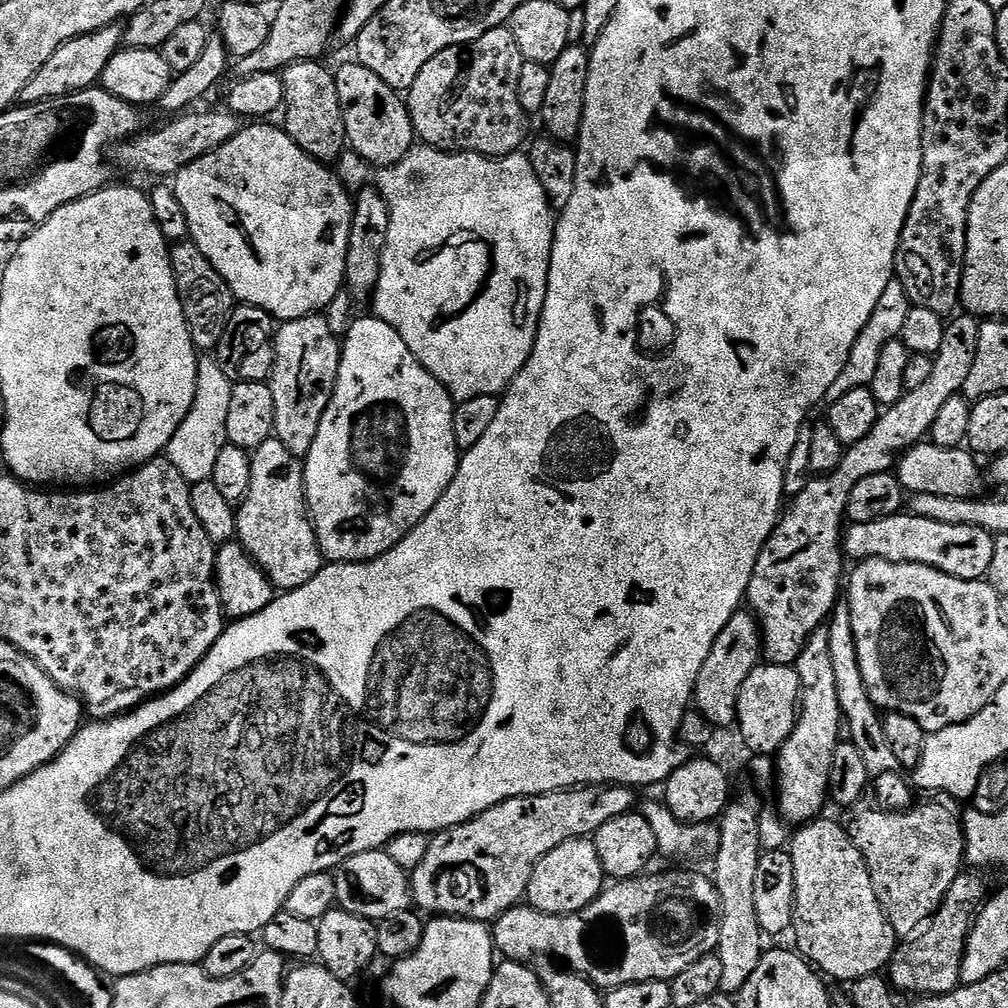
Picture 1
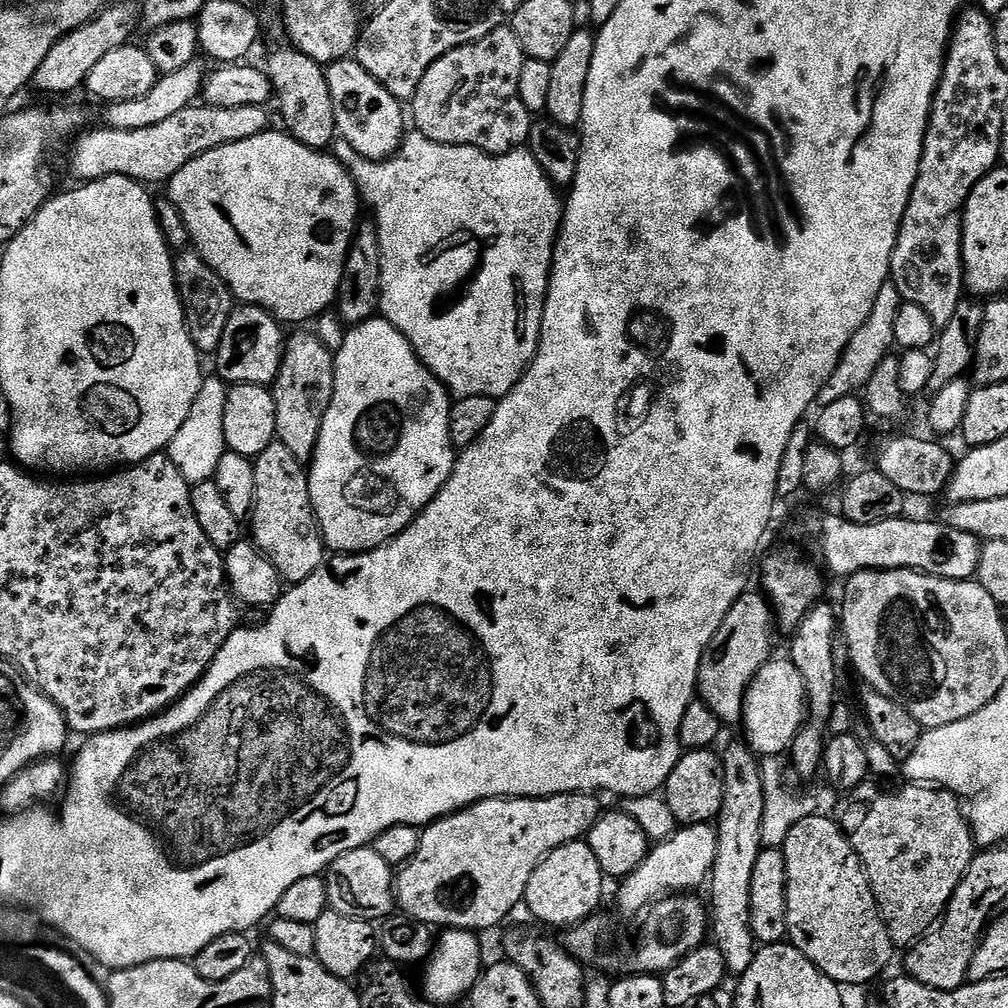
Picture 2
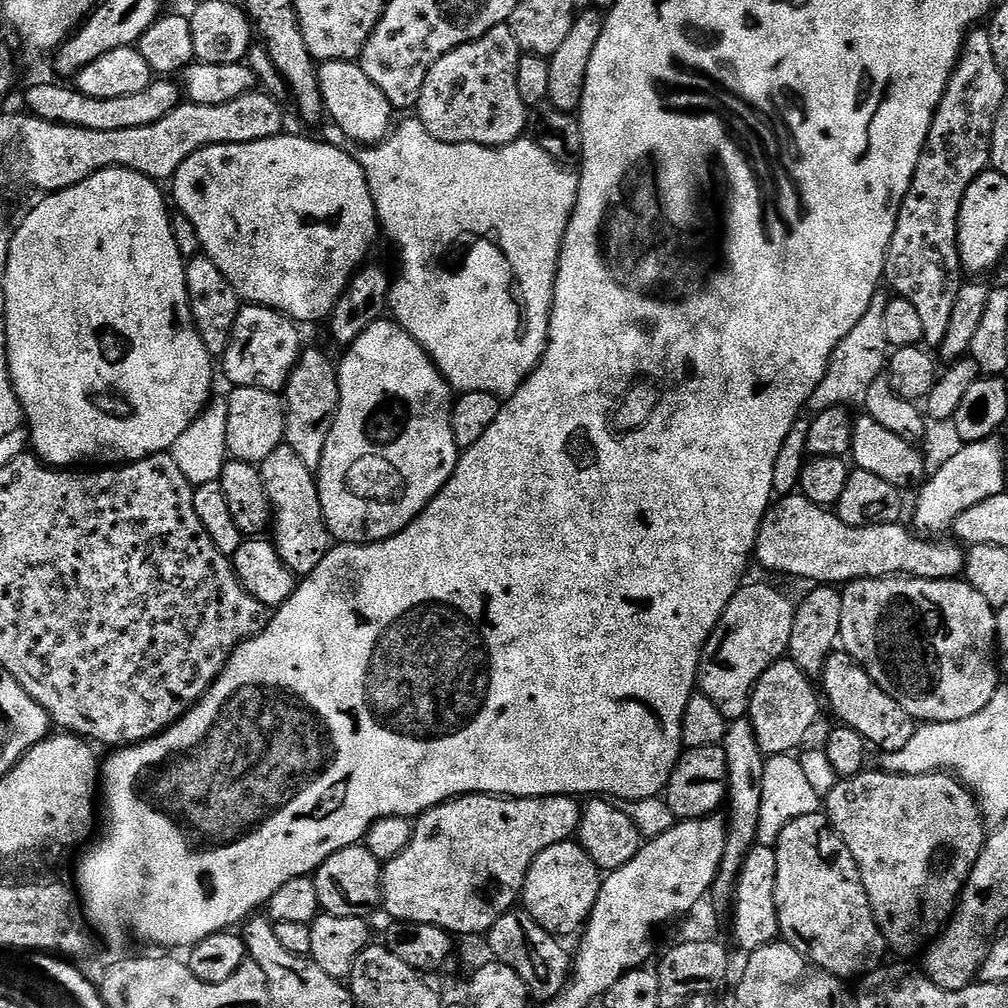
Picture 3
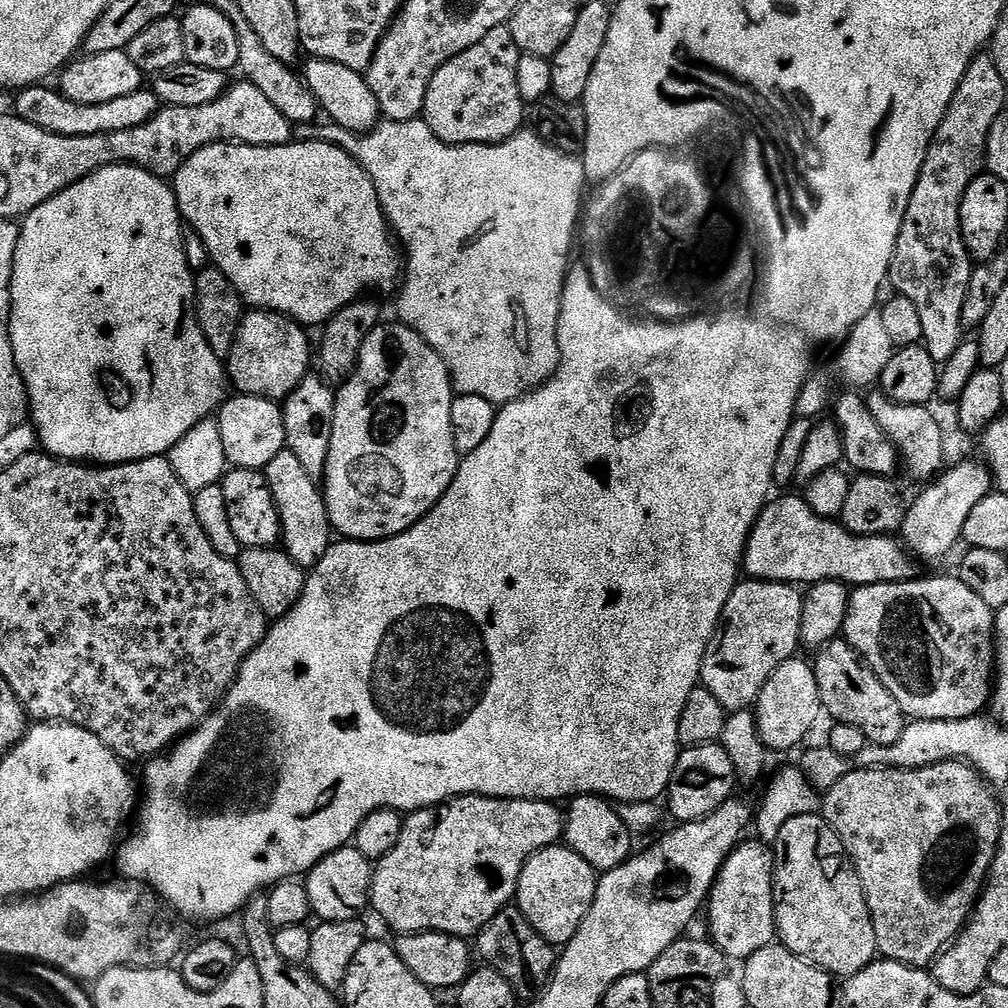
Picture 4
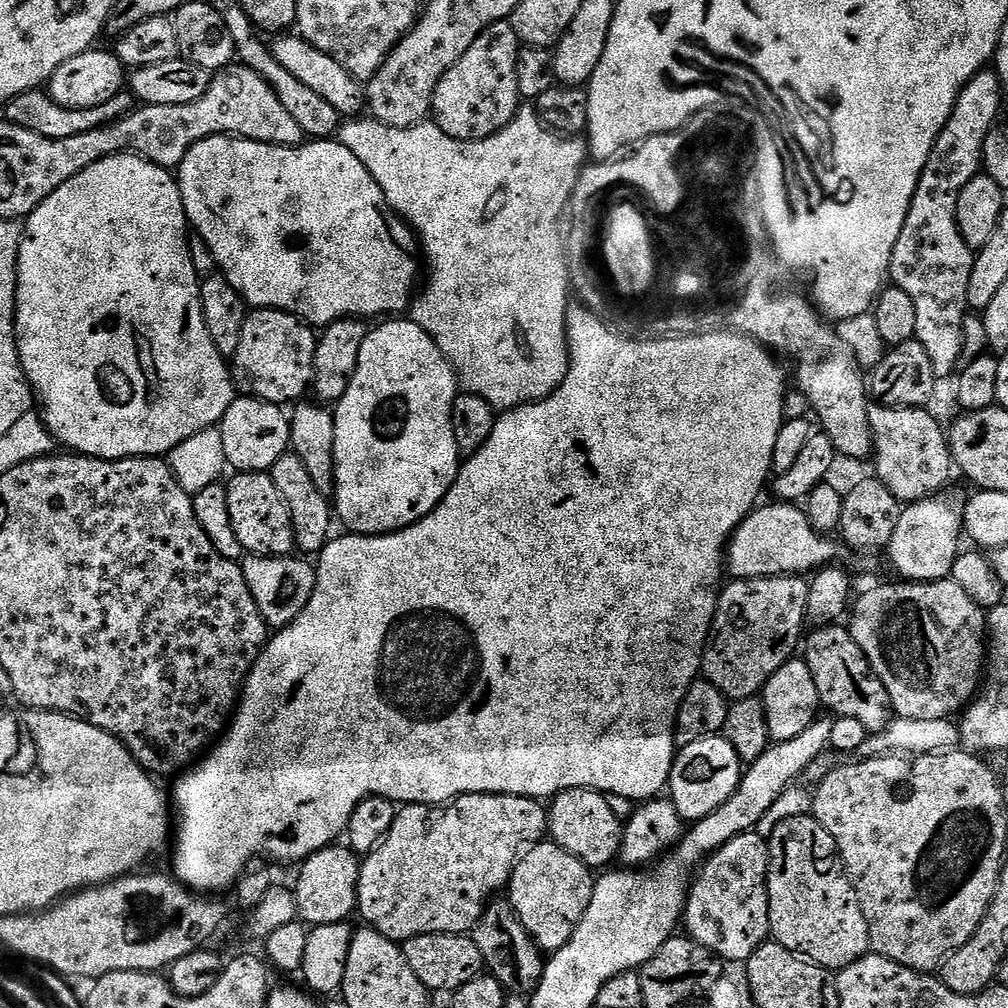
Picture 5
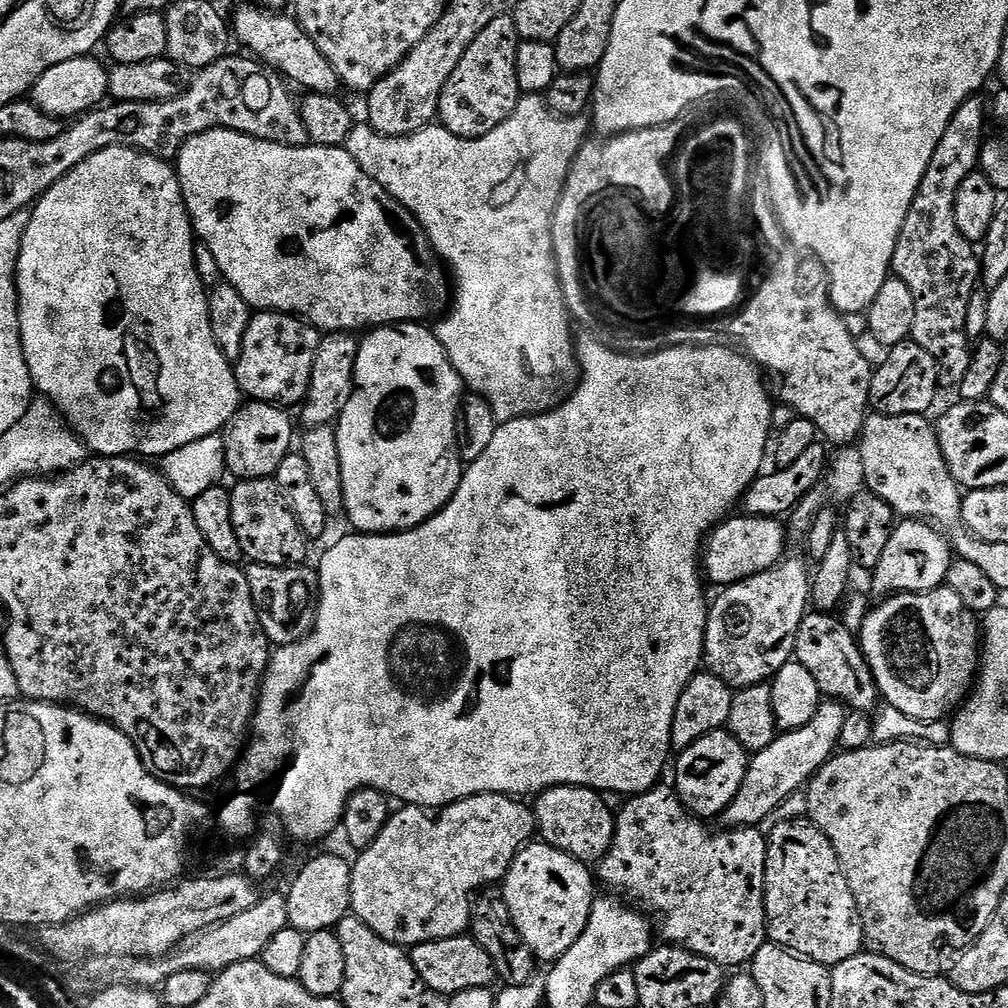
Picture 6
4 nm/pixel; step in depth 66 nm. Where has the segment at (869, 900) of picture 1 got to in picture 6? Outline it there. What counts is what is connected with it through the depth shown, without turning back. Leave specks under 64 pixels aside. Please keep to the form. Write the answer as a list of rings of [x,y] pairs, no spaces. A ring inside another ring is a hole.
[[[801,818],[798,820],[787,820],[778,826],[774,826],[774,830],[767,833],[766,839],[768,841],[768,853],[766,854],[766,874],[764,875],[764,912],[768,915],[767,939],[771,941],[771,943],[781,944],[782,947],[788,949],[790,952],[796,953],[797,956],[804,956],[808,960],[829,966],[846,962],[846,958],[854,958],[858,953],[865,951],[866,941],[864,938],[862,918],[856,908],[854,894],[848,889],[848,883],[844,877],[840,859],[834,850],[834,846],[830,842],[830,838],[826,838],[826,834],[822,834],[822,830],[818,830],[815,824],[809,822],[807,819]]]

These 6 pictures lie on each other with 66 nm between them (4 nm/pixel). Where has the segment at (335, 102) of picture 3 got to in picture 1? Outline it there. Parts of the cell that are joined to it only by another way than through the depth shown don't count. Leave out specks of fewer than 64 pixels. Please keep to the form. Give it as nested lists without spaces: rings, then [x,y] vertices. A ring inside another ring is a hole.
[[[358,62],[351,63],[340,69],[337,67],[334,72],[338,102],[342,102],[342,118],[346,122],[348,148],[356,151],[366,163],[373,164],[373,169],[389,168],[402,162],[418,140],[408,105],[405,97],[386,86],[374,70],[366,70],[366,66]]]

